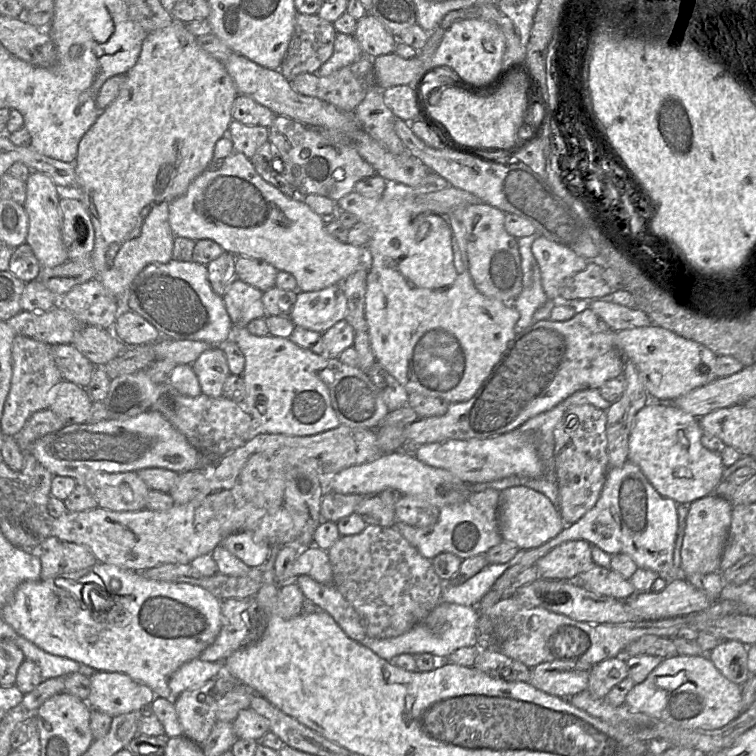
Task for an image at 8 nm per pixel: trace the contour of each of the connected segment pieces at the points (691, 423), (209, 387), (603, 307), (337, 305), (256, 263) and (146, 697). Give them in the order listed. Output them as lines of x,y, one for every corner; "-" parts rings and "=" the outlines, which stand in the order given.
651,400
634,416
629,436
628,460
636,464
660,495
673,499
677,504
692,503
715,492
725,478
722,457
701,443
703,430
699,419
677,406
=
211,346
191,366
199,380
201,394
210,397
223,396
223,385
230,370
221,346
=
594,299
585,303
614,331
652,325
650,318
636,307
626,307
608,299
=
334,284
318,291
297,291
290,319
295,326
322,334
343,320
346,312
342,284
=
236,257
236,278
262,292
275,286
278,270
264,260
=
95,672
90,679
90,694
84,702
92,711
111,717
135,711
149,711
156,695
151,688
119,672

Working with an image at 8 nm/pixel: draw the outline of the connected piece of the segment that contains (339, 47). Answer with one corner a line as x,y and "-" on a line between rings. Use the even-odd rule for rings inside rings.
337,33
331,57
317,70
317,75
327,76
347,66
363,56
363,52
353,35

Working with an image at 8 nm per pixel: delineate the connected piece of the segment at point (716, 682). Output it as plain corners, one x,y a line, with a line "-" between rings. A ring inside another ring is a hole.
675,655
664,658
643,682
635,684
625,704
683,728
719,729
742,713
741,685
723,676
707,655

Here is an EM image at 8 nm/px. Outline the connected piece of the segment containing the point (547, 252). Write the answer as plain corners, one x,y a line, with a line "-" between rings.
544,236
533,242
531,250
540,268
543,290
548,299
555,301
559,301
562,282
583,271
588,264
588,260
571,249

